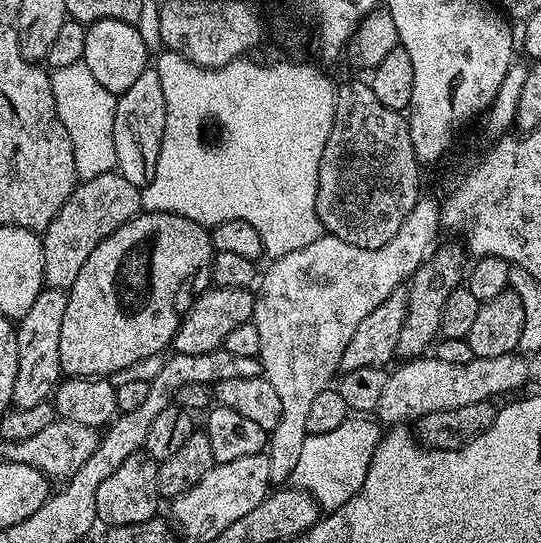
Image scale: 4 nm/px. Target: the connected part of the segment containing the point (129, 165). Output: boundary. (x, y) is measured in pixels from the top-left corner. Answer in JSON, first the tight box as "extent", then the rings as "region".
{"extent":[114,67,166,189],"region":[[[155,67],[145,68],[142,74],[130,86],[130,90],[119,93],[114,114],[114,154],[116,168],[135,188],[142,189],[154,178],[154,170],[158,166],[158,154],[162,146],[162,134],[166,130],[166,98],[162,98],[162,82],[158,79]]]}

